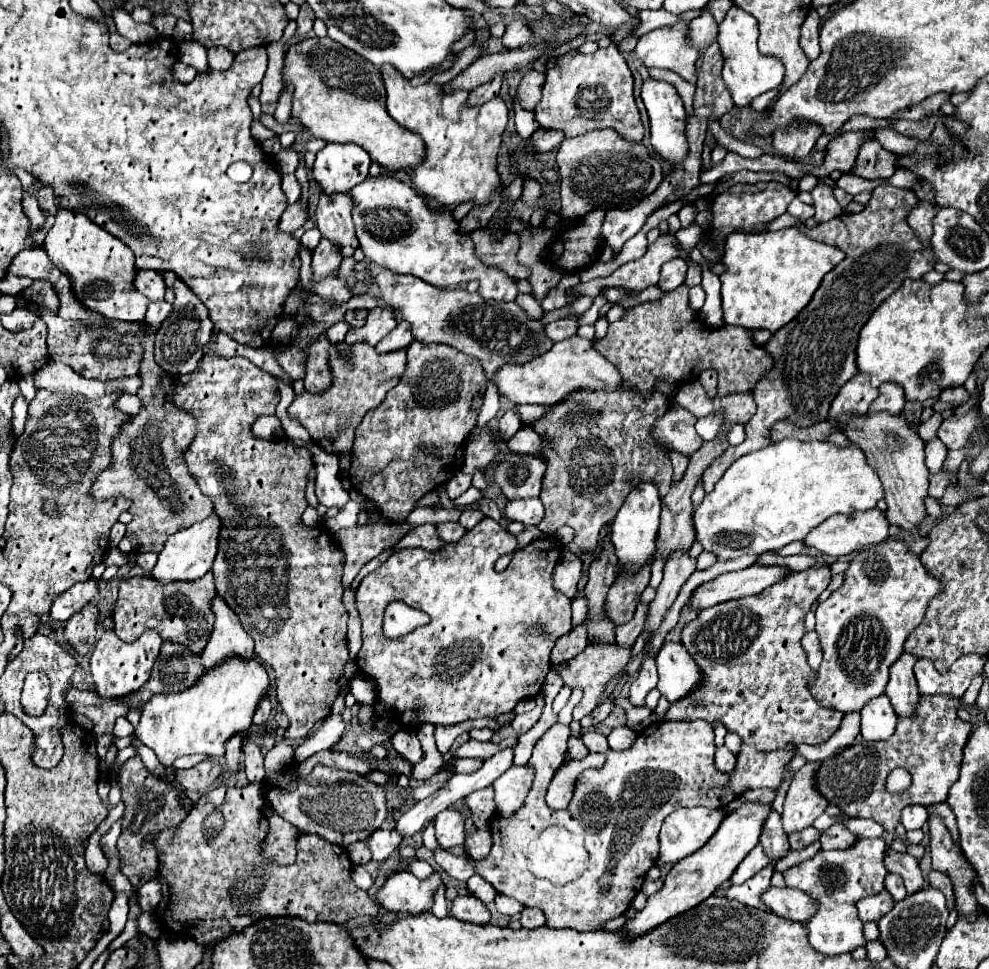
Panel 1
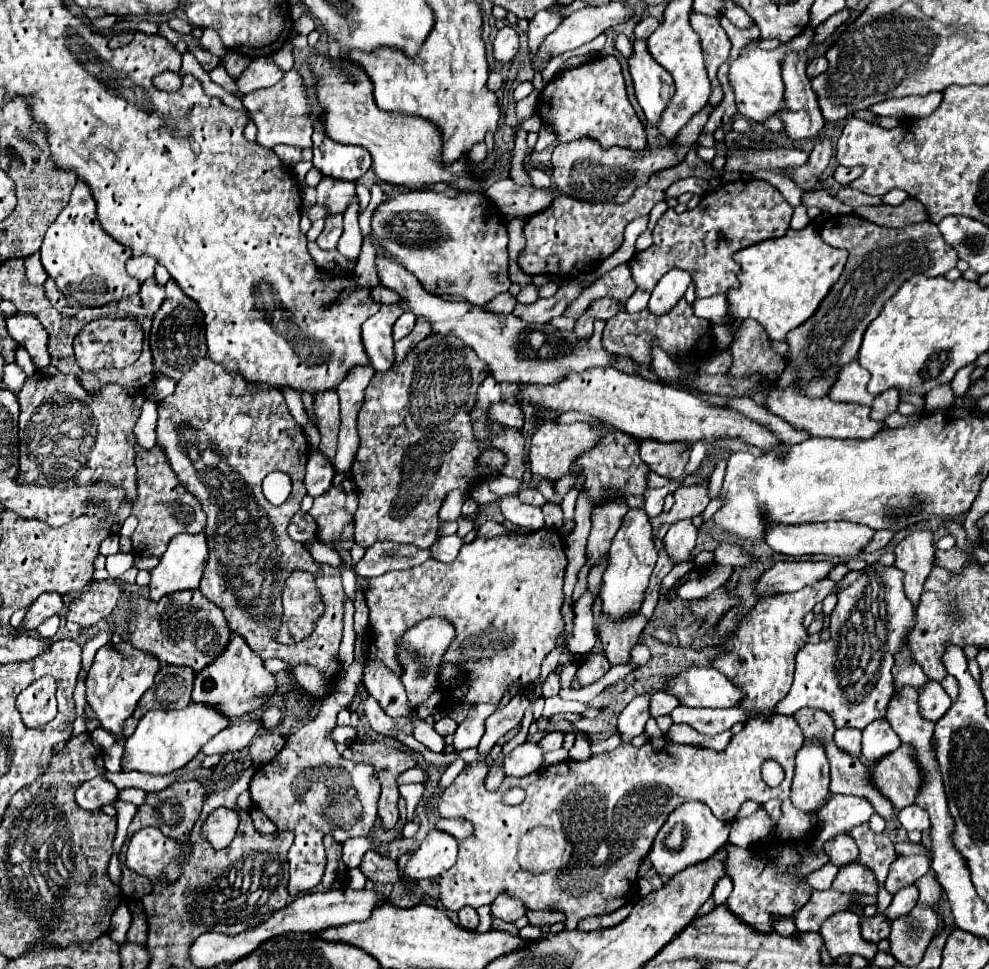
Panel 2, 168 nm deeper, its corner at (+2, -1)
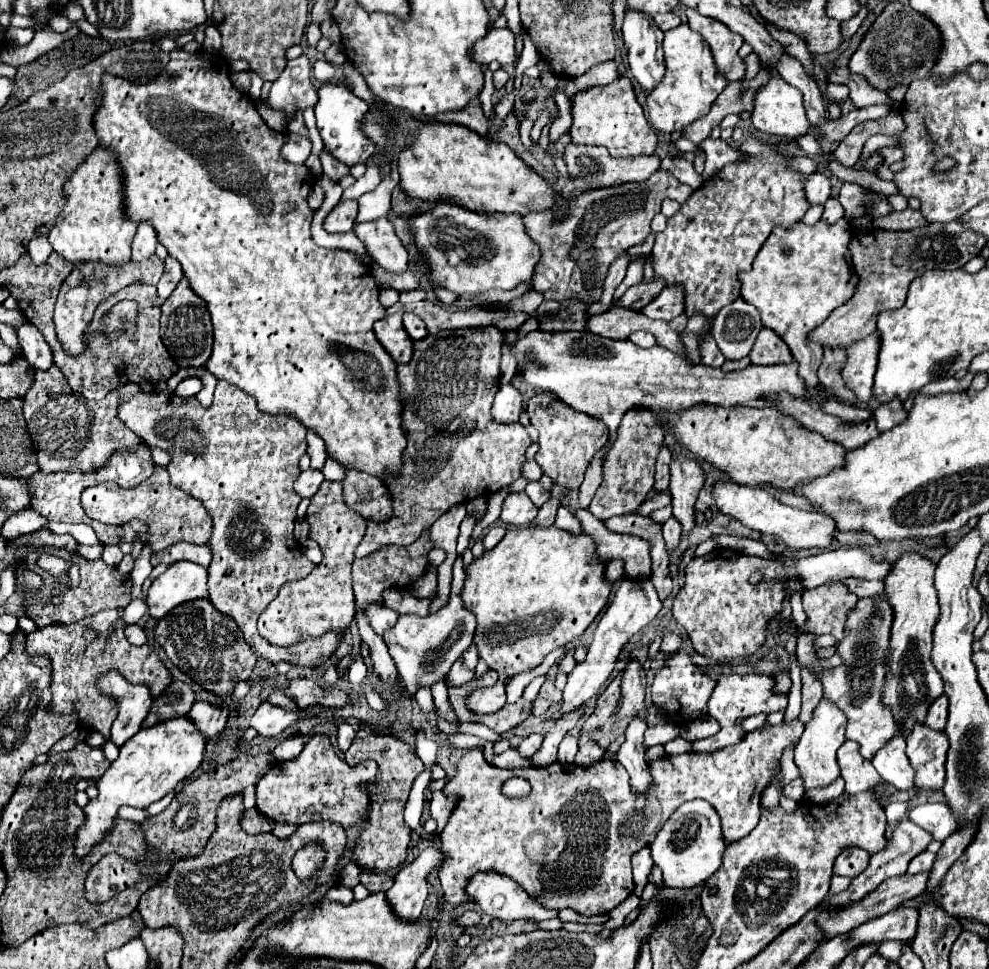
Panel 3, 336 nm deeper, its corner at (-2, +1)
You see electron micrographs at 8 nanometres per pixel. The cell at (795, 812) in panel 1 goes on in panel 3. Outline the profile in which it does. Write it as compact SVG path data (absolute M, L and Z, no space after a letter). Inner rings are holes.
M820 701L820 705L814 711L812 721L806 723L802 739L798 741L798 745L794 749L794 761L796 761L796 767L800 771L800 777L804 779L804 789L806 791L822 789L822 787L830 785L836 777L840 777L836 751L846 741L844 729L846 729L846 715L834 703Z

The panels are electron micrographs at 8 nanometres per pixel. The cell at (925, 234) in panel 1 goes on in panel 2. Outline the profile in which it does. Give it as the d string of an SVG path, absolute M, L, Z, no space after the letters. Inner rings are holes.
M906 199L898 207L892 207L892 205L858 207L858 209L854 209L854 213L858 217L864 217L882 227L906 227L906 225L928 219L924 205L918 205L918 201L914 201L914 199Z

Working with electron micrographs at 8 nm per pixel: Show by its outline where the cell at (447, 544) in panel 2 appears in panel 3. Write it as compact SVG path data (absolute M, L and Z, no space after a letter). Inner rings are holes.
M458 555L454 561L454 581L452 581L452 593L448 605L444 605L440 611L430 613L426 617L400 615L398 623L384 635L384 643L398 667L398 673L406 685L408 695L412 697L420 687L432 687L436 681L446 679L454 661L472 643L476 619L470 611L464 609L464 603L460 599L460 591L464 585L462 579L464 579L464 563L462 563L462 555Z

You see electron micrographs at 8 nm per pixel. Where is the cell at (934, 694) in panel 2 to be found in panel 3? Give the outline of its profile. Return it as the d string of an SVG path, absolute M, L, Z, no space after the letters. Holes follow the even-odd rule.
M940 695L940 697L930 705L930 711L928 711L928 715L926 715L926 725L928 725L928 727L934 727L936 731L944 731L946 717L948 717L948 699L946 699L946 695Z

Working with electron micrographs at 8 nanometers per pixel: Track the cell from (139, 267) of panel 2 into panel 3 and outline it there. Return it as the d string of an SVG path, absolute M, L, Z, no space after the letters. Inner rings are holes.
M140 223L132 243L132 261L150 259L150 255L154 255L156 251L156 245L158 245L158 239L156 239L154 227L150 223Z

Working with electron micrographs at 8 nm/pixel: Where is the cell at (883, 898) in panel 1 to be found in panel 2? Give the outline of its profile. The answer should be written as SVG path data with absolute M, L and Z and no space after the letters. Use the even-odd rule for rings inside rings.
M874 915L874 917L866 917L862 921L862 939L870 941L870 943L878 943L882 939L886 939L890 935L890 921L886 919L886 915Z

